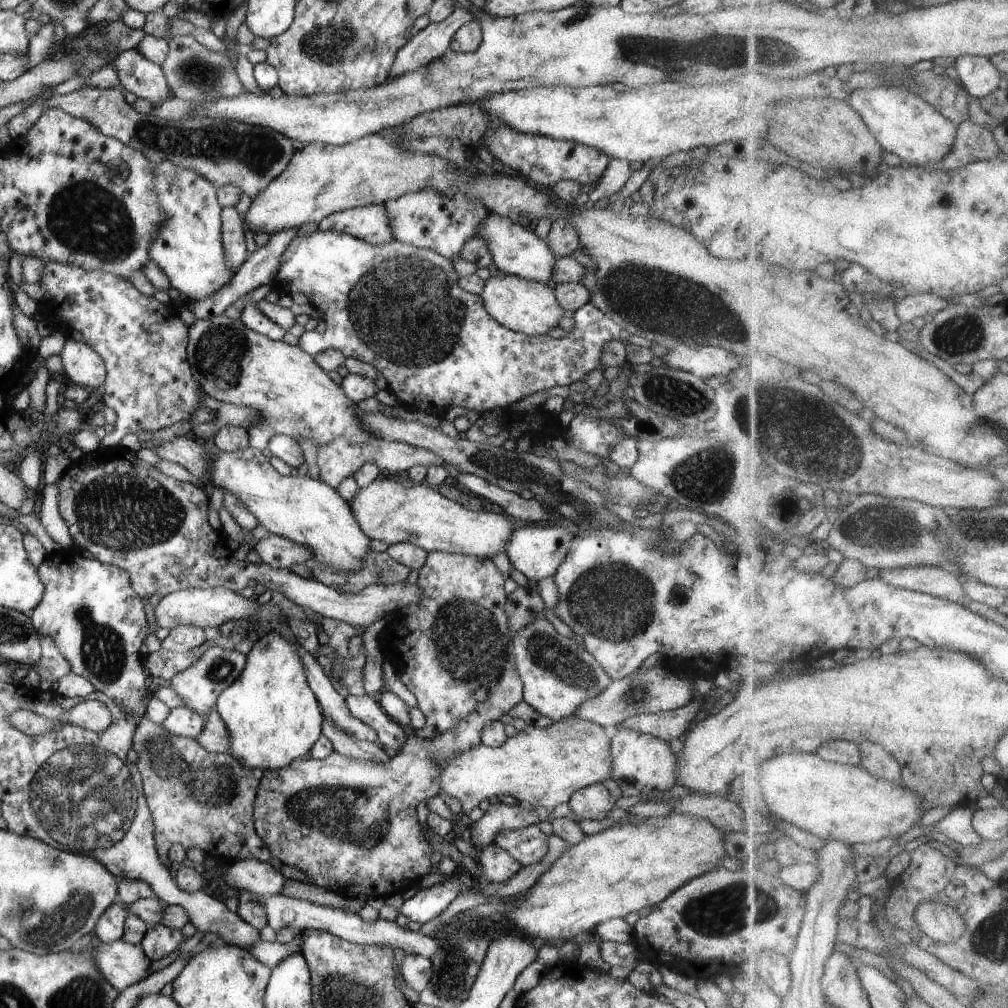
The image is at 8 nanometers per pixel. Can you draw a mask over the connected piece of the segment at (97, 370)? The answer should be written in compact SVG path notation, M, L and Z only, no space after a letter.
M68 336L59 355L62 360L63 372L69 383L90 390L95 390L105 383L104 360L90 345Z

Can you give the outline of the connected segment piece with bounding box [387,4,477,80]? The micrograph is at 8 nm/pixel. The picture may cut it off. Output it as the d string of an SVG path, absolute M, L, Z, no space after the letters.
M458 4L446 20L428 24L400 48L387 80L396 80L396 76L414 72L416 68L442 58L450 46L454 32L463 24L476 20L476 16L477 13Z

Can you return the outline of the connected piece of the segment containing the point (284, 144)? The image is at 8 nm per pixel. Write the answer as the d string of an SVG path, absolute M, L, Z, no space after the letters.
M85 86L69 94L52 96L45 100L45 107L60 108L64 112L88 121L106 136L120 140L130 148L135 148L146 155L150 162L170 160L172 164L192 170L204 176L219 189L232 185L246 192L251 200L262 192L286 166L295 149L292 140L270 128L252 126L244 122L212 120L208 116L192 119L169 121L154 114L142 114L128 104L122 89L99 89Z

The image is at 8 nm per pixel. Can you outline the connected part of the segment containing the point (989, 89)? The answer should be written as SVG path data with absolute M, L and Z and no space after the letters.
M964 55L957 59L956 68L963 84L975 98L986 98L1006 85L1004 75L991 58Z

